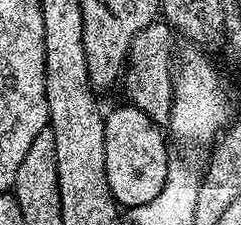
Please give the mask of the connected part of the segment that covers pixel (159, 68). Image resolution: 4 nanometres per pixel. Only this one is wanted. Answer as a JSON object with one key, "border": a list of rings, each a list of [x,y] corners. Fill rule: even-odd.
{"border":[[[158,20],[147,24],[147,28],[135,36],[123,67],[123,86],[125,82],[128,105],[139,108],[139,112],[147,112],[147,116],[151,116],[151,120],[162,128],[168,127],[173,107],[173,38],[175,32],[168,22]]]}

